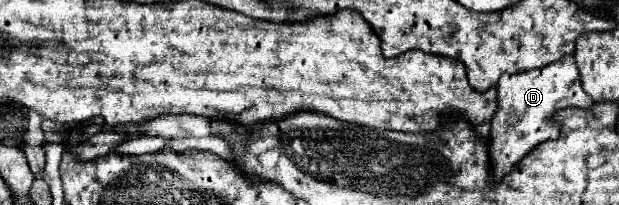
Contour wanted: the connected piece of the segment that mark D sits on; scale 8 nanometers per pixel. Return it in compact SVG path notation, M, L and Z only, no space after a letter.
M563 57L557 63L551 63L543 69L531 69L527 73L503 75L497 83L499 107L491 119L489 133L489 161L491 175L501 179L509 173L531 149L547 139L557 139L561 125L554 122L553 115L565 107L591 107L593 99L581 89L579 71L573 57Z

